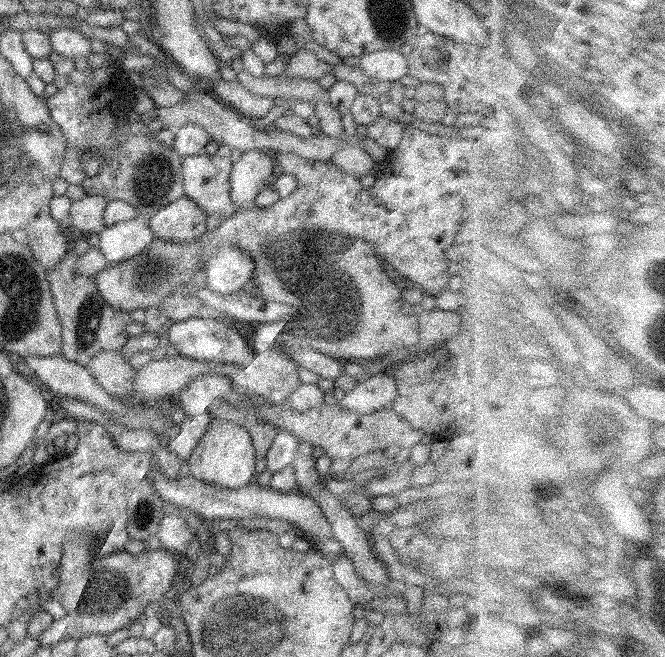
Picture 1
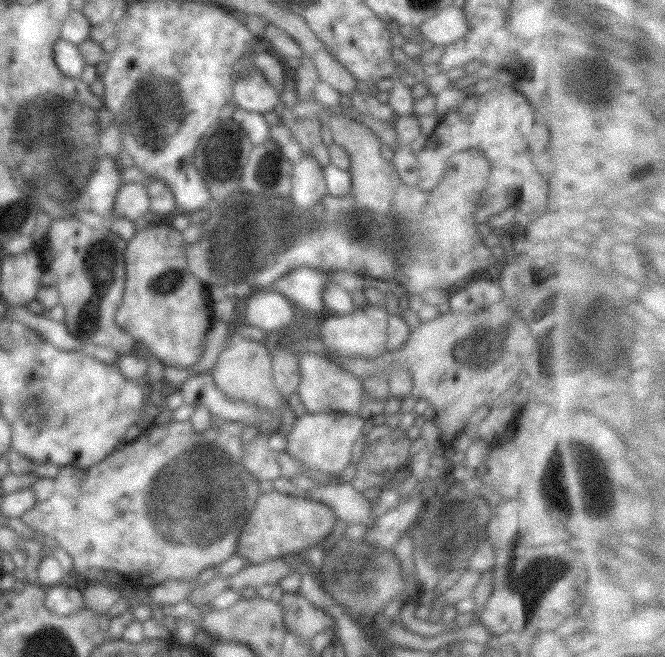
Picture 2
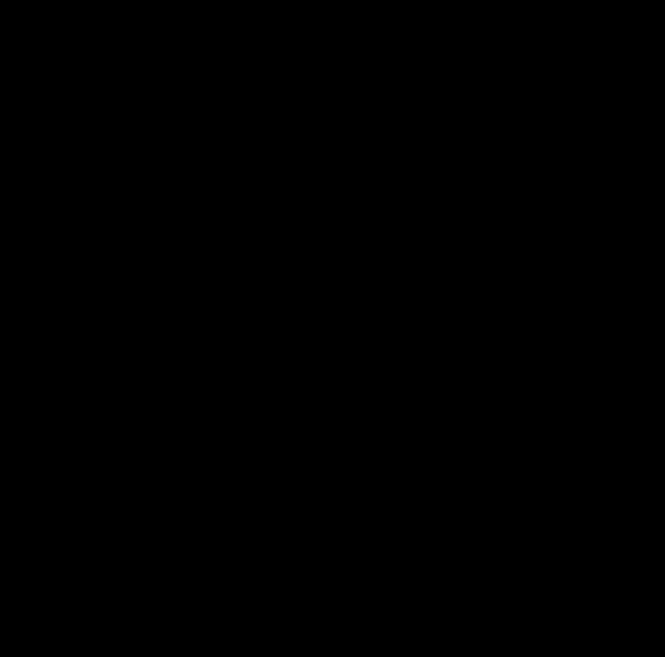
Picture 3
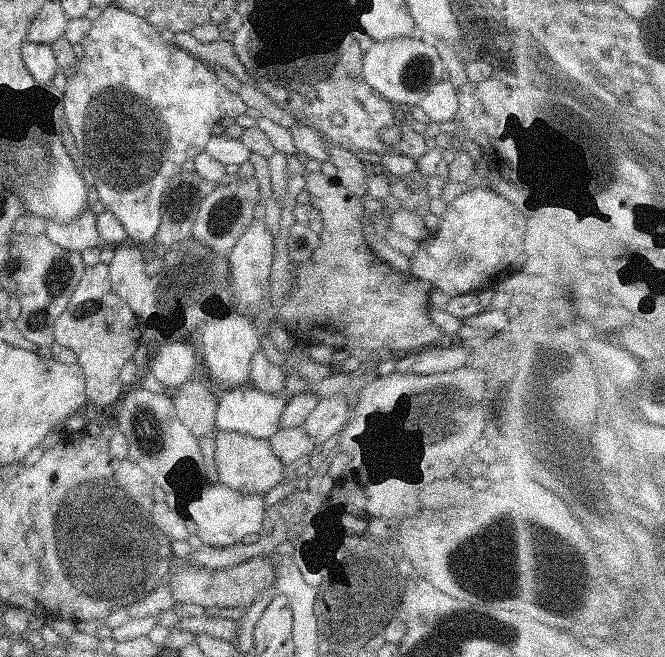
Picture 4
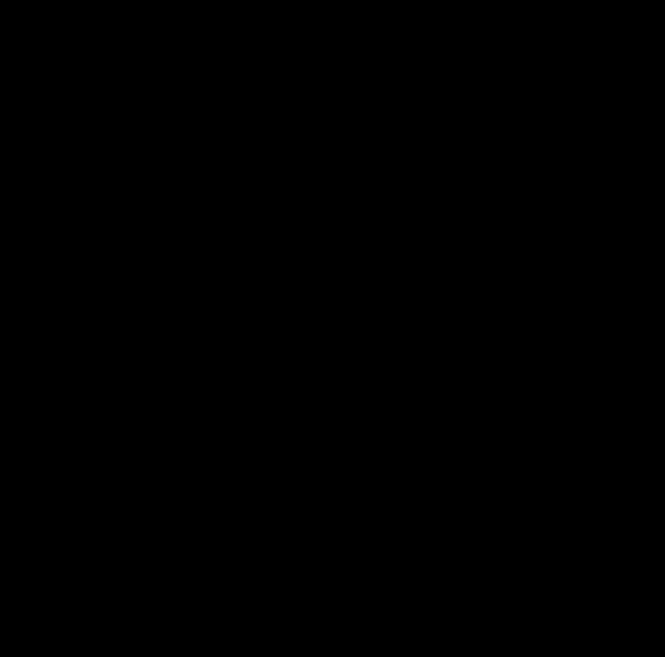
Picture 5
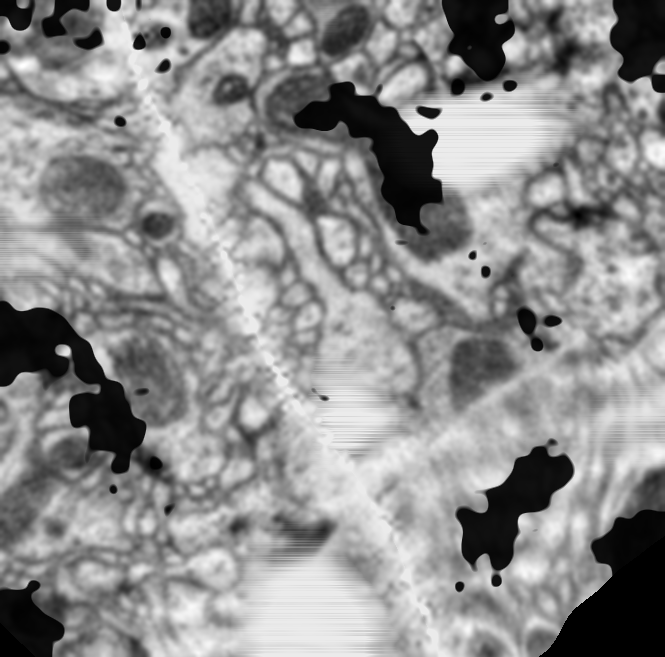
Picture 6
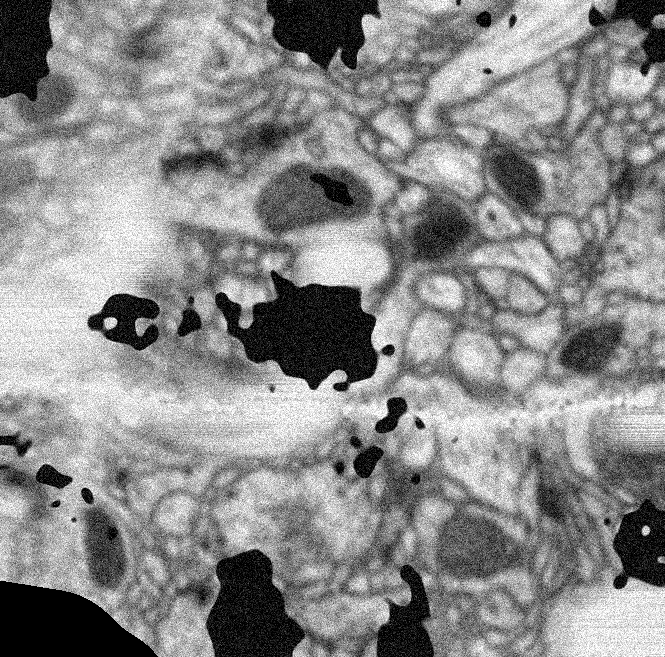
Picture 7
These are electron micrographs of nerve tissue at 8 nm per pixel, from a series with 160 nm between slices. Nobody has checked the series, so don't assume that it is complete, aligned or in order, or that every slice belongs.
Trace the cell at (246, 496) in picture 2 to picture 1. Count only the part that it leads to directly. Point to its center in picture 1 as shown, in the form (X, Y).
(13, 540)

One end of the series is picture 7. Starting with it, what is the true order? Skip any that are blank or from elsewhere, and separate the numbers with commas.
7, 1, 6, 2, 4

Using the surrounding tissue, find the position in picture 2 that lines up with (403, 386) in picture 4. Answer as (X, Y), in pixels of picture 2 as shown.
(463, 317)

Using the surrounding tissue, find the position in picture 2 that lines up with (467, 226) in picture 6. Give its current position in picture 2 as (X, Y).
(435, 222)

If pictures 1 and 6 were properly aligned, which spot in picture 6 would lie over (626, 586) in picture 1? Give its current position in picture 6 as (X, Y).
(460, 652)

